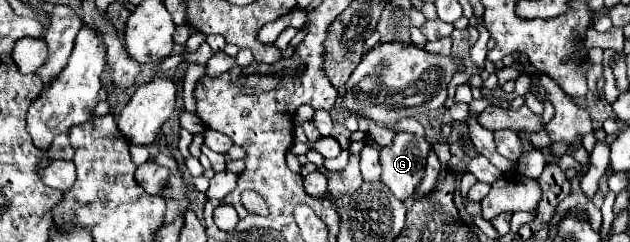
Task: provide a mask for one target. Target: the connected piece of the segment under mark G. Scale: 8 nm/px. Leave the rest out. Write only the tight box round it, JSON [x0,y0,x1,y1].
[380,132,430,202]

